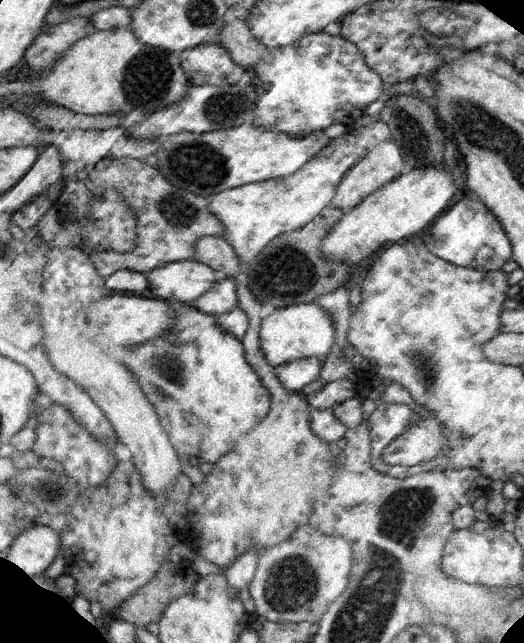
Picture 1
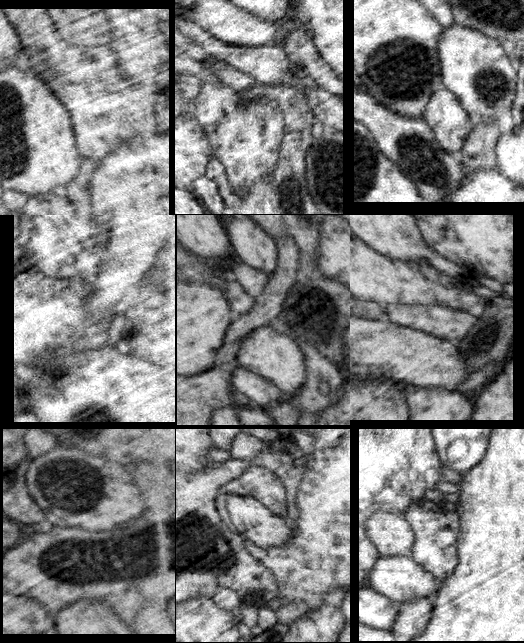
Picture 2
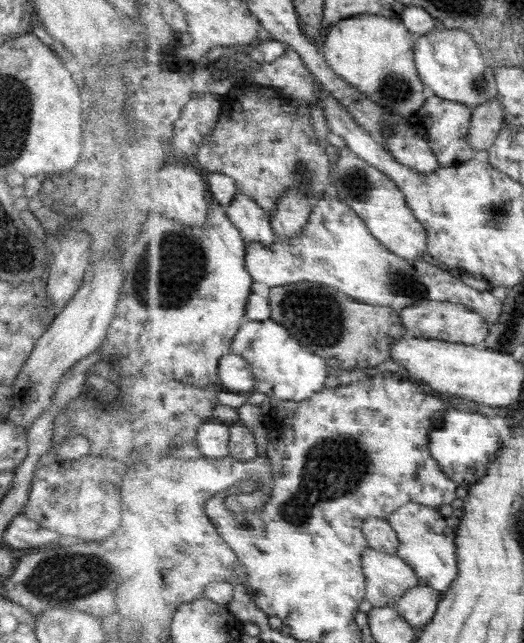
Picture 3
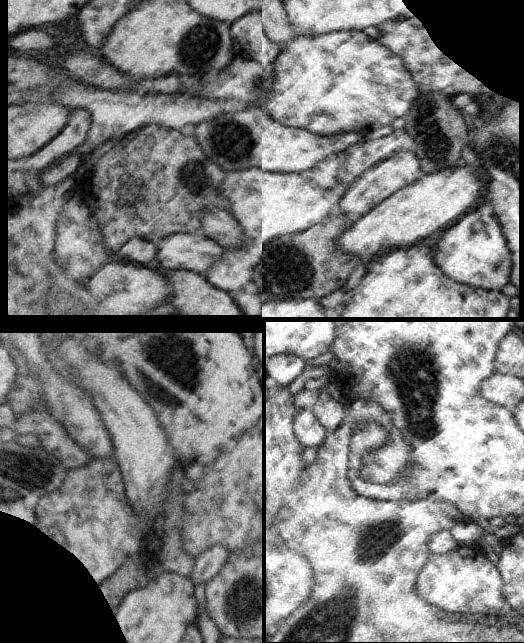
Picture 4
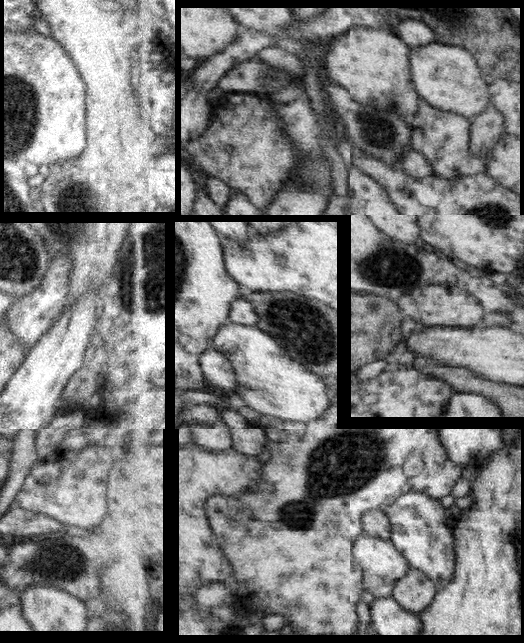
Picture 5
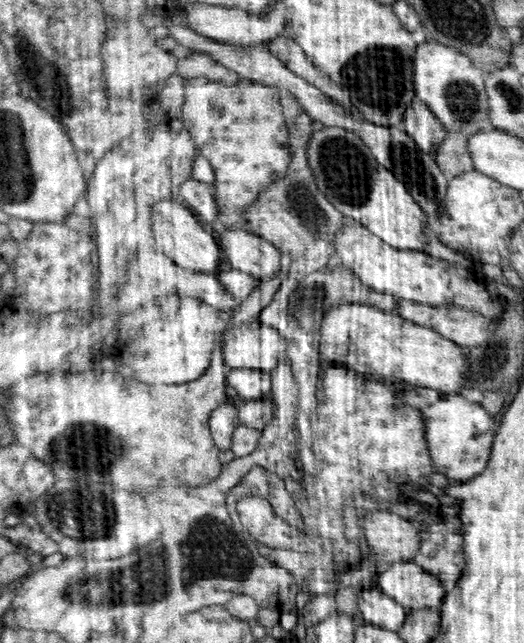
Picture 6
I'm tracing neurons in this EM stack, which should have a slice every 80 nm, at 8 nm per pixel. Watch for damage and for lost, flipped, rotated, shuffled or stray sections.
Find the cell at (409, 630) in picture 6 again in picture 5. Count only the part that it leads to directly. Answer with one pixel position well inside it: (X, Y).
(415, 593)

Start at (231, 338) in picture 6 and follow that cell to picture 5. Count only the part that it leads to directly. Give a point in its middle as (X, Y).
(276, 385)

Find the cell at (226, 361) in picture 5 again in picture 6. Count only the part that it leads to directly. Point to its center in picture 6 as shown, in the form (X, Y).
(252, 385)

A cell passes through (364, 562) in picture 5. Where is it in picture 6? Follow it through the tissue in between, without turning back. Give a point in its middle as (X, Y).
(417, 590)

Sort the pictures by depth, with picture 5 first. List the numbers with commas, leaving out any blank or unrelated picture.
5, 3, 4, 1, 2, 6

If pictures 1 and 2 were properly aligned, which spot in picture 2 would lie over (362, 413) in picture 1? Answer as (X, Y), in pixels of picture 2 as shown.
(252, 458)

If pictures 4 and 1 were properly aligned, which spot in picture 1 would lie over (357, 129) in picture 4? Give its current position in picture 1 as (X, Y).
(337, 124)

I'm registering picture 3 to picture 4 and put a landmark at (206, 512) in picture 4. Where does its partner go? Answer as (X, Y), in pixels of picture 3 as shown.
(91, 406)

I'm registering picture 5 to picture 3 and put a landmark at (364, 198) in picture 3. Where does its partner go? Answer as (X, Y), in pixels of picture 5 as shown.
(357, 205)

